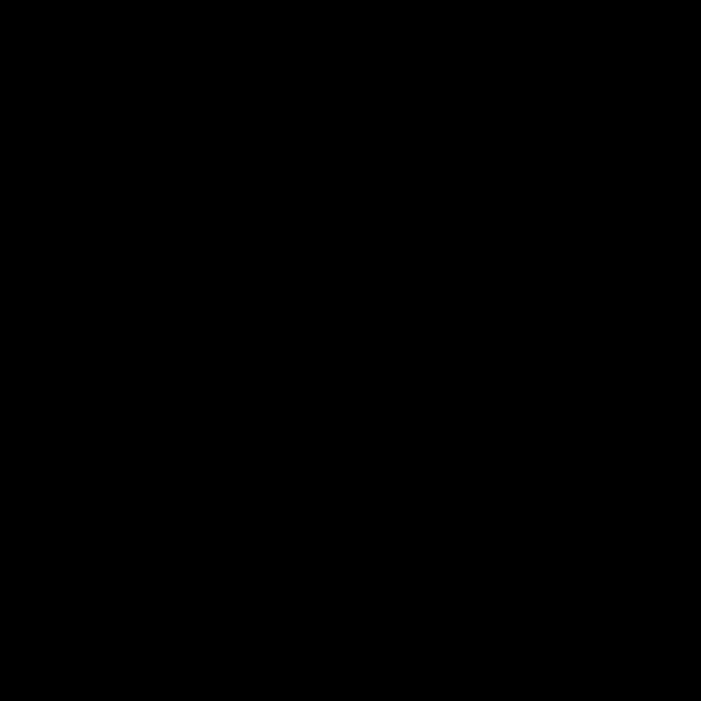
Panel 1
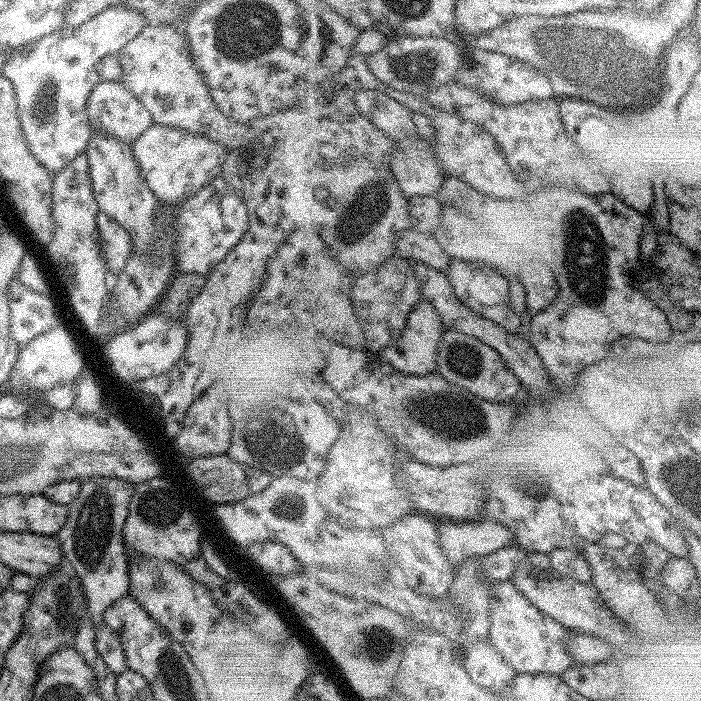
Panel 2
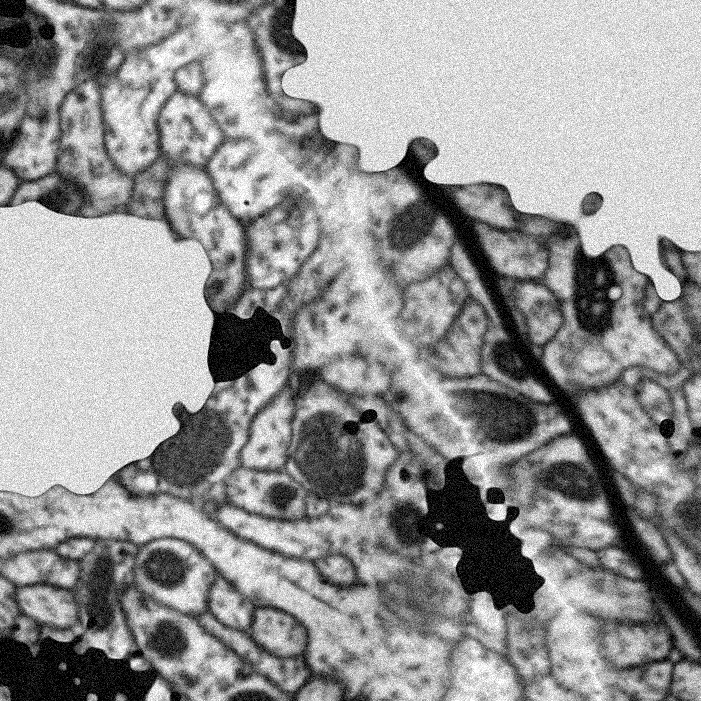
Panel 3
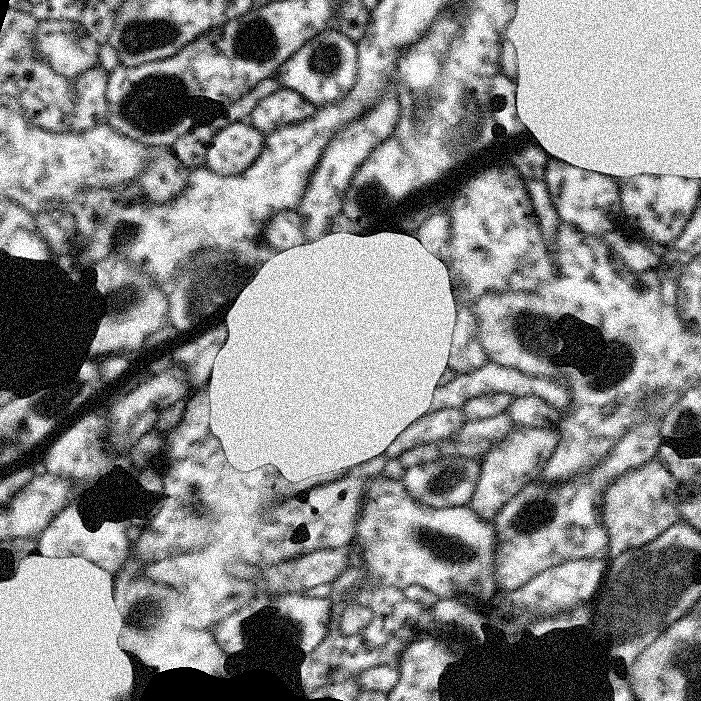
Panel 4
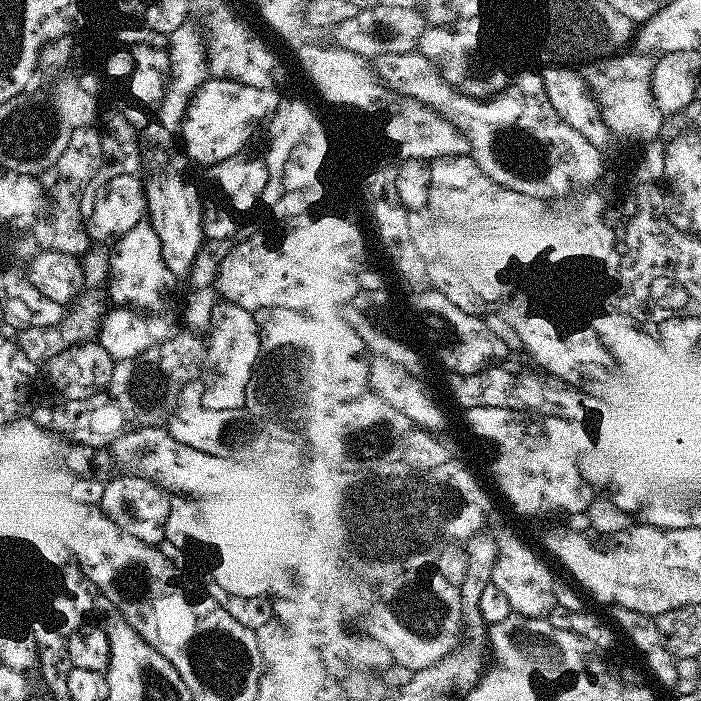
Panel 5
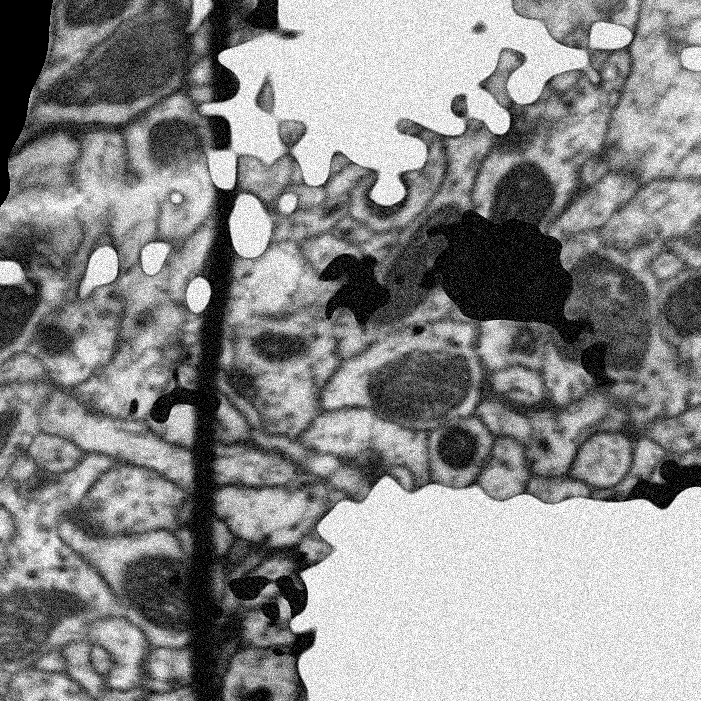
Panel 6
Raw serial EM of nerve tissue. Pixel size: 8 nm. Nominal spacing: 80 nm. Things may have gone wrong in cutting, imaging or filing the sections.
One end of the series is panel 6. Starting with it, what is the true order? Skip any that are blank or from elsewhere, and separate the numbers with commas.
6, 5, 4, 3, 2

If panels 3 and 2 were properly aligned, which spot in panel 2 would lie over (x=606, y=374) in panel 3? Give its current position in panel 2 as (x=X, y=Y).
(x=600, y=343)

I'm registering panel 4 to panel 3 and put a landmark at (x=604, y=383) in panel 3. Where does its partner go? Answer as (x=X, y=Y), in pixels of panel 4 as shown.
(x=350, y=525)

